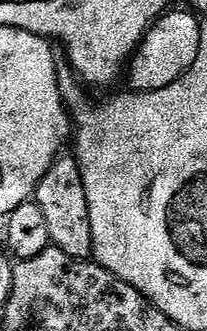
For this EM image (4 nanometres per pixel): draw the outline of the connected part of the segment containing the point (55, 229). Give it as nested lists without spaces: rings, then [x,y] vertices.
[[[61,156],[56,163],[42,176],[34,195],[38,208],[42,208],[46,216],[46,224],[50,231],[50,243],[57,246],[66,256],[71,258],[93,257],[92,229],[90,228],[90,204],[86,200],[86,184],[82,184],[80,163],[72,156]]]

